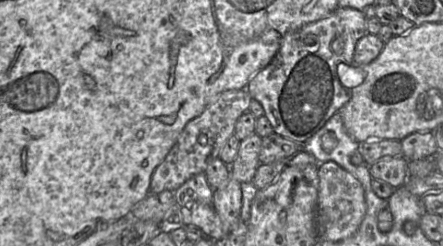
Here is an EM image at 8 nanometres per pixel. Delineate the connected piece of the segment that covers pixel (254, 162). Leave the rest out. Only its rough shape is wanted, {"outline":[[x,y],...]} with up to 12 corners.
{"outline":[[262,138],[240,141],[230,175],[240,183],[252,182],[259,167]]}

